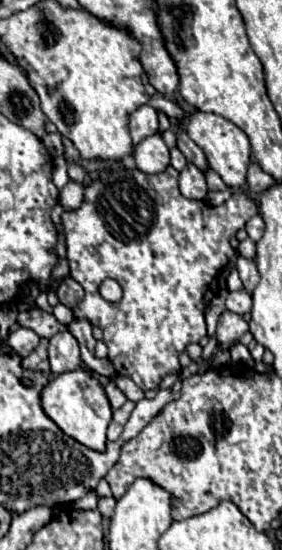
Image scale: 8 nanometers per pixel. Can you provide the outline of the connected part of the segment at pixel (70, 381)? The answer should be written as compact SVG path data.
M73 370L73 372L63 372L59 376L53 376L45 390L41 392L41 402L45 414L71 438L81 442L83 446L105 452L105 432L111 422L111 406L105 396L103 386L99 380L89 372L89 370Z

